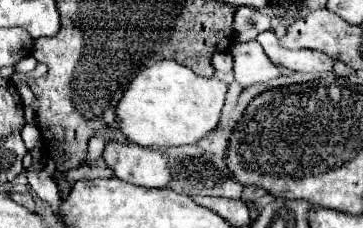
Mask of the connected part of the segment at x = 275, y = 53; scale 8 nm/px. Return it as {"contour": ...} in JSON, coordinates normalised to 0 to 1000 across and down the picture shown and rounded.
{"contour":[[[727,136],[708,154],[705,180],[722,197],[733,241],[749,259],[749,276],[771,276],[793,294],[799,311],[837,311],[837,320],[898,320],[915,311],[920,259],[904,250],[887,224],[854,224],[854,215],[777,215],[766,197],[766,171],[755,136]]]}

